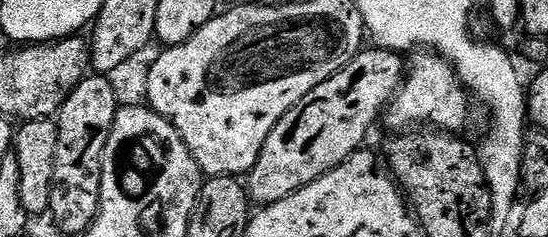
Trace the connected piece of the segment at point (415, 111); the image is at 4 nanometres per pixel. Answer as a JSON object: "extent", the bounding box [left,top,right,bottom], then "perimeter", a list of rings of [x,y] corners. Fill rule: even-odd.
{"extent":[385,51,472,135],"perimeter":[[[415,51],[405,65],[403,86],[395,92],[394,99],[385,110],[385,122],[391,131],[407,131],[415,127],[434,127],[452,135],[462,134],[471,121],[472,98],[459,82],[448,61],[430,51]],[[411,57],[411,61],[410,61]],[[415,124],[415,125],[411,125]]]}

